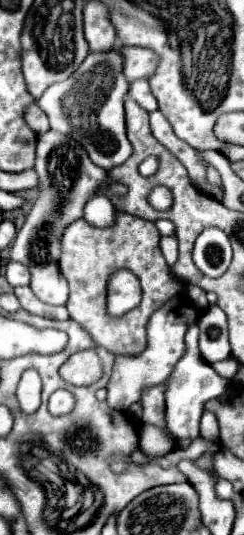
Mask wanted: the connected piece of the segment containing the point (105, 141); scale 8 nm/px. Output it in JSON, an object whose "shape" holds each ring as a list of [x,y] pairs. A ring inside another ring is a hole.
{"shape":[[[120,49],[90,53],[68,81],[50,85],[46,93],[38,99],[40,109],[48,115],[50,127],[82,143],[90,159],[106,171],[122,165],[132,155],[132,145],[126,137],[124,125],[124,101],[128,95],[128,81],[122,73],[122,67],[124,57]]]}

